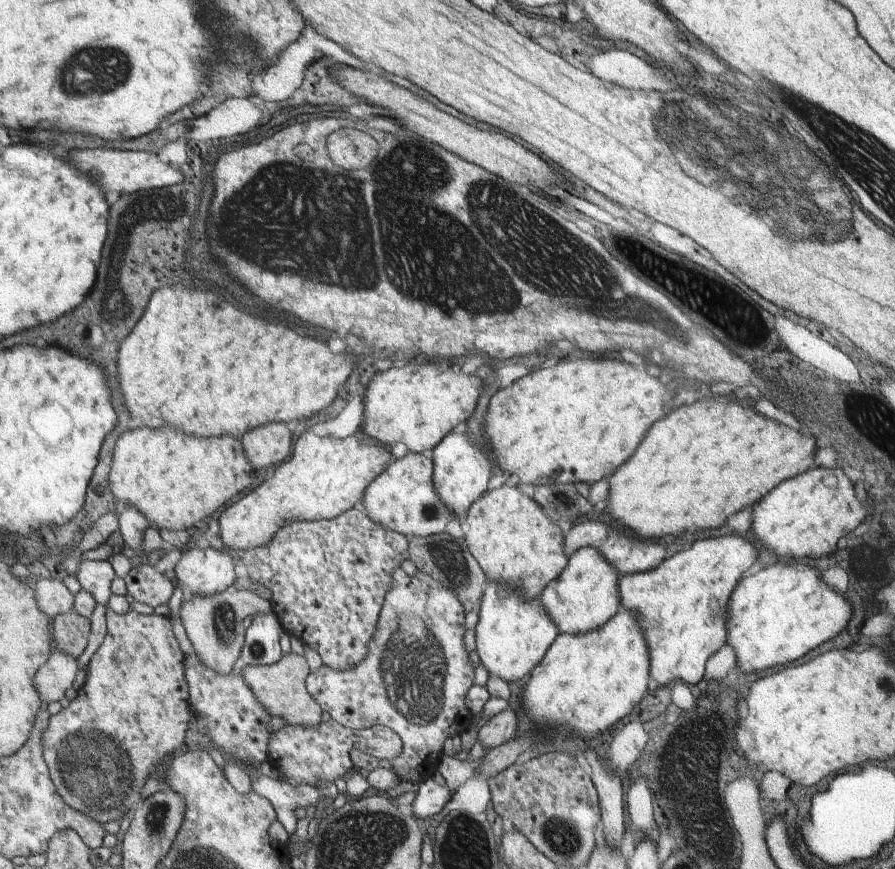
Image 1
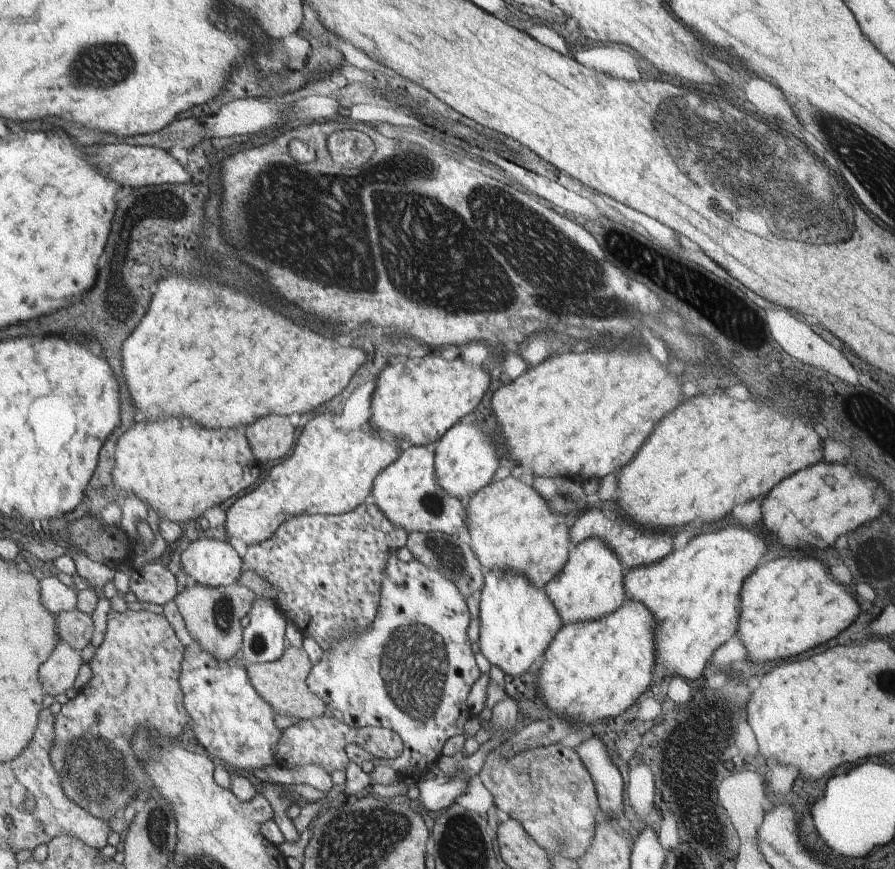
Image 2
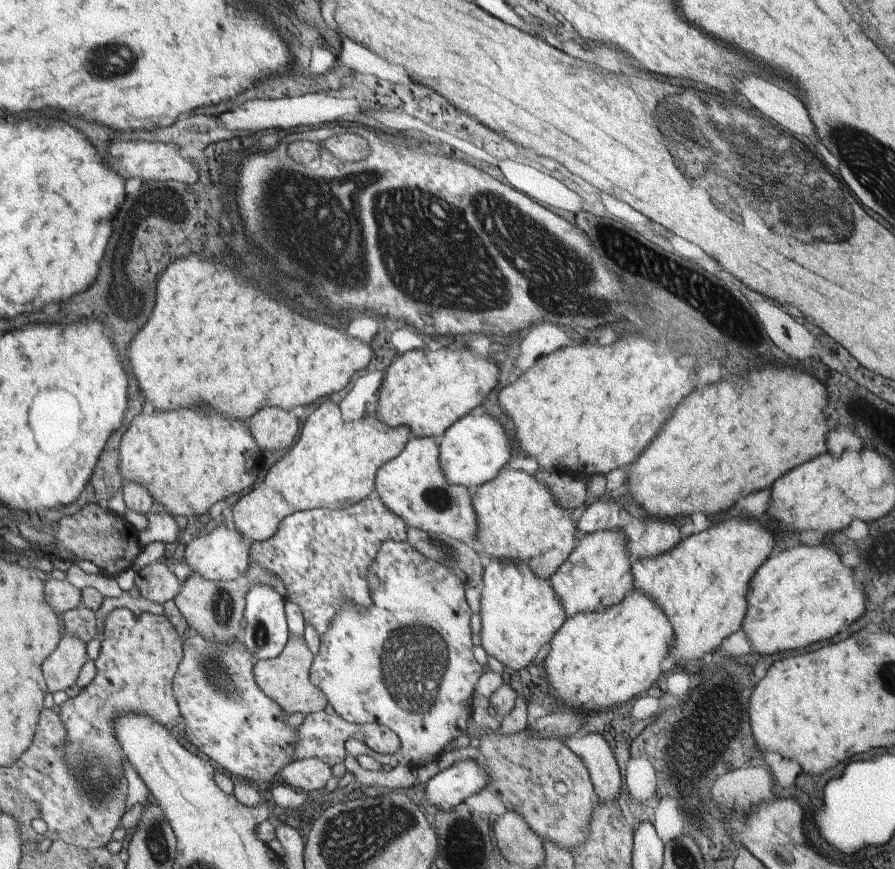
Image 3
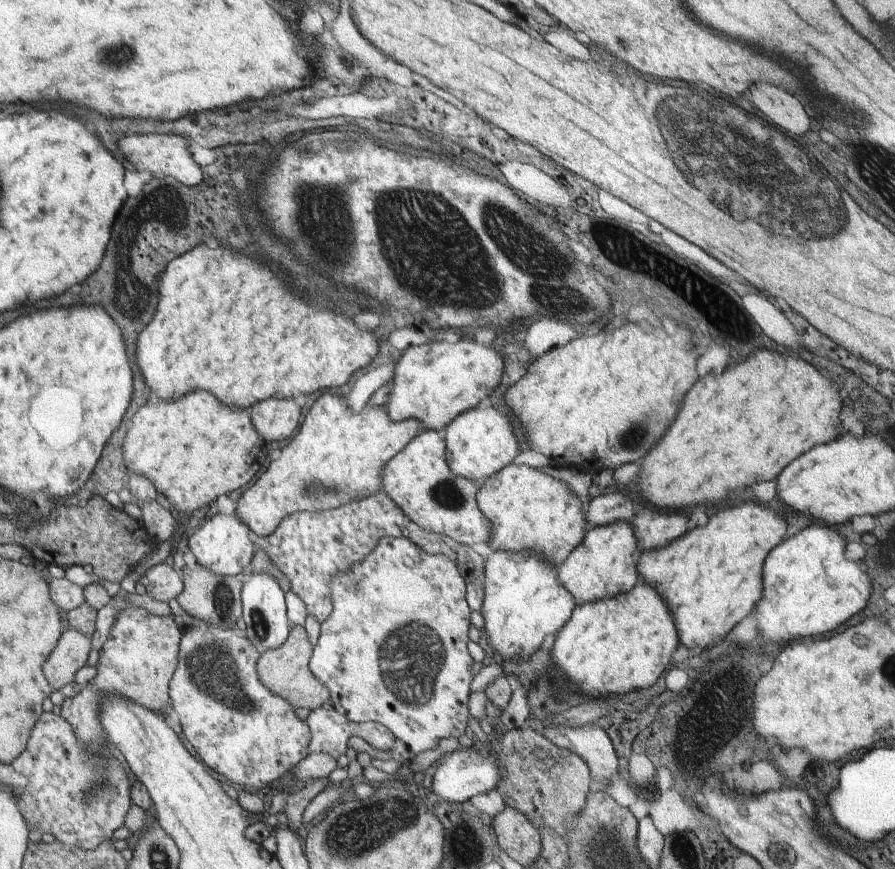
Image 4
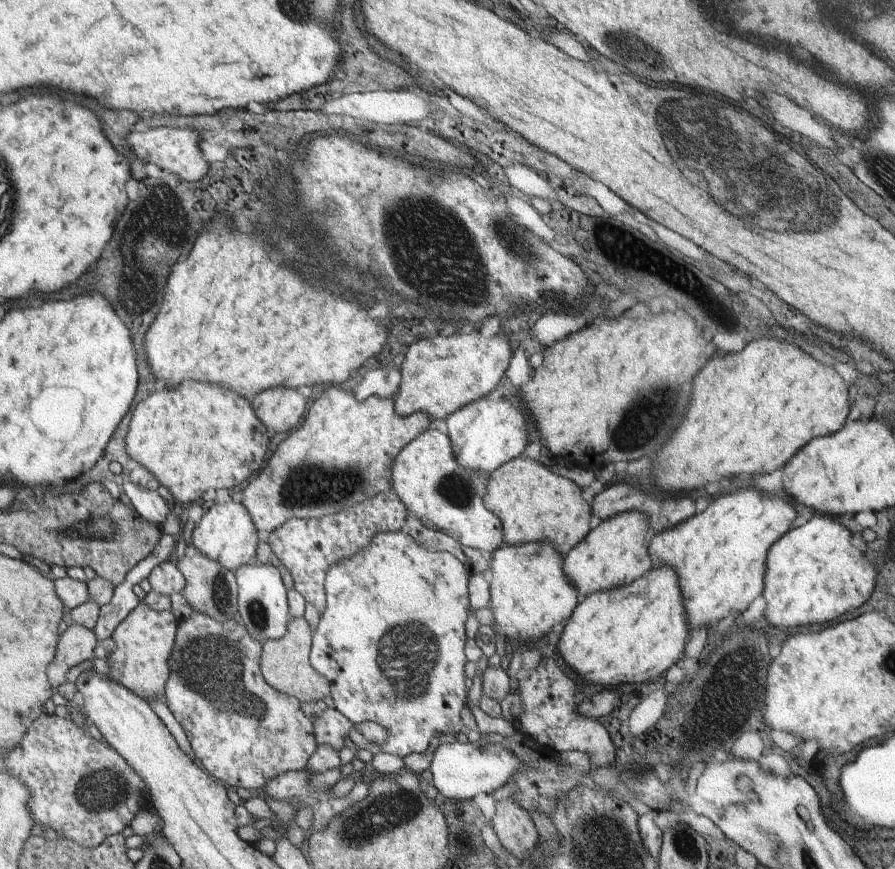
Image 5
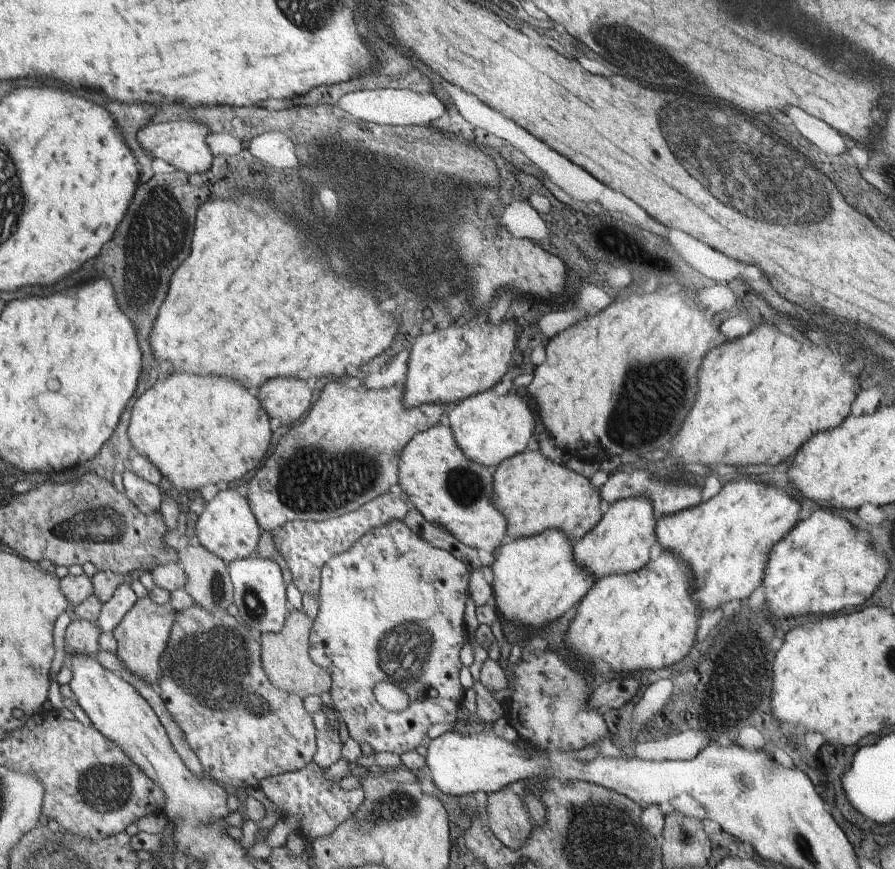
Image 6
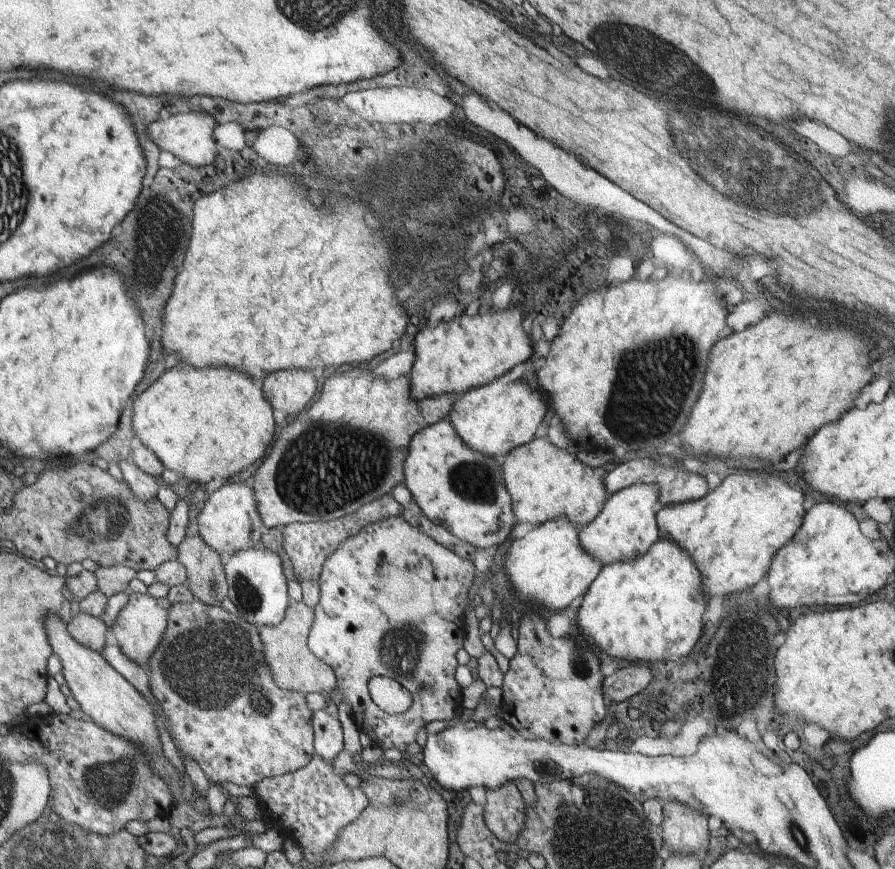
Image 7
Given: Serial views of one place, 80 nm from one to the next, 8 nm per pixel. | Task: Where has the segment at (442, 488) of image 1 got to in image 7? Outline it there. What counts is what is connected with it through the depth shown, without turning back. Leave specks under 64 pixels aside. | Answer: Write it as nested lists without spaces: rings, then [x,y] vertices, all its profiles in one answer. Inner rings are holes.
[[[499,377],[490,385],[466,391],[460,400],[455,400],[447,418],[464,444],[494,459],[535,438],[536,430],[546,416],[547,403],[548,399],[540,390],[531,390],[527,384],[516,381],[505,386]]]

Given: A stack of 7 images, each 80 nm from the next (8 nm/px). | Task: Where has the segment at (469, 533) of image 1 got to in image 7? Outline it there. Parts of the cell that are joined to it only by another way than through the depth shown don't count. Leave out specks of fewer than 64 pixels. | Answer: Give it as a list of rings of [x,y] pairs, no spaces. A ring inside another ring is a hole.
[[[544,438],[511,450],[502,464],[502,482],[512,501],[516,524],[541,525],[565,517],[580,530],[593,521],[608,499],[602,477],[594,476],[594,467],[587,467],[575,455],[555,448]]]

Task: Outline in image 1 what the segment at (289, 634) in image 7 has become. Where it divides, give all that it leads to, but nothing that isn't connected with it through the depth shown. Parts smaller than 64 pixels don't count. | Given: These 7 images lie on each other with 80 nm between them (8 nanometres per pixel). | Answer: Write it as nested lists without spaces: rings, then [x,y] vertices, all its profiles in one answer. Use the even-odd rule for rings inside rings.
[[[291,652],[276,664],[270,666],[245,665],[239,671],[242,672],[245,683],[270,718],[278,716],[286,722],[286,725],[301,727],[315,727],[321,723],[320,716],[323,710],[308,692],[305,680],[311,672],[303,656]]]

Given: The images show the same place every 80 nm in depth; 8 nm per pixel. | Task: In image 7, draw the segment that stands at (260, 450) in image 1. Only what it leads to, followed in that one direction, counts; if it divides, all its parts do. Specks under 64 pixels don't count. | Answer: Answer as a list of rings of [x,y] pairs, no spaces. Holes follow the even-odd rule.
[[[276,371],[267,374],[261,382],[273,410],[282,410],[290,420],[307,409],[316,394],[317,380],[312,371]]]

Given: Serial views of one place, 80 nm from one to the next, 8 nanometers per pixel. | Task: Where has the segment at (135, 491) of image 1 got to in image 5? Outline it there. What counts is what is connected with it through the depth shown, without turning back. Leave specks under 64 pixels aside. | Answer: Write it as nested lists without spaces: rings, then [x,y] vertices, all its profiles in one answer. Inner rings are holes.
[[[181,382],[178,388],[174,390],[160,390],[155,391],[148,398],[141,401],[134,412],[132,412],[132,418],[130,420],[128,432],[125,438],[126,452],[130,458],[131,464],[138,463],[141,467],[147,468],[155,477],[159,480],[159,484],[165,486],[172,494],[173,505],[177,508],[181,504],[189,504],[192,506],[195,500],[200,497],[212,497],[213,492],[220,490],[220,488],[234,488],[238,486],[244,480],[248,480],[254,472],[259,472],[268,461],[266,456],[268,446],[270,443],[270,437],[266,433],[265,424],[257,417],[257,414],[252,408],[251,401],[242,396],[238,396],[236,392],[232,390],[226,390],[226,388],[220,388],[220,386],[212,386],[212,384],[200,384],[200,382]]]

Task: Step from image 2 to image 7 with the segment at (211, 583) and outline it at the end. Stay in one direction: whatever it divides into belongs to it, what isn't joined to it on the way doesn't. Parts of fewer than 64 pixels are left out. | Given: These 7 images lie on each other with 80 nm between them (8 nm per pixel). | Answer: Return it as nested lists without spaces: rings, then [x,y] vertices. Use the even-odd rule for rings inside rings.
[[[250,481],[238,484],[226,483],[219,489],[209,492],[204,508],[197,516],[197,524],[198,534],[202,540],[216,552],[223,553],[224,557],[242,549],[254,549],[261,546],[261,534],[265,530],[258,514]]]

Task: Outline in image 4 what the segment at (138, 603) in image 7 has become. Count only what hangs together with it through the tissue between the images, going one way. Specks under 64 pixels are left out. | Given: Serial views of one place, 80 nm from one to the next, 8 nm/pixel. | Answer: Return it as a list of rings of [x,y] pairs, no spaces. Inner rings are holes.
[[[134,606],[122,609],[112,623],[109,639],[103,644],[102,653],[99,655],[97,675],[82,687],[79,695],[64,699],[61,704],[61,715],[72,725],[76,738],[85,743],[96,742],[100,748],[104,744],[104,729],[101,724],[101,701],[105,697],[116,695],[123,699],[131,700],[145,709],[150,709],[158,715],[174,716],[173,700],[169,695],[169,683],[175,674],[180,660],[180,630],[172,616],[158,616],[150,614],[143,608]]]

